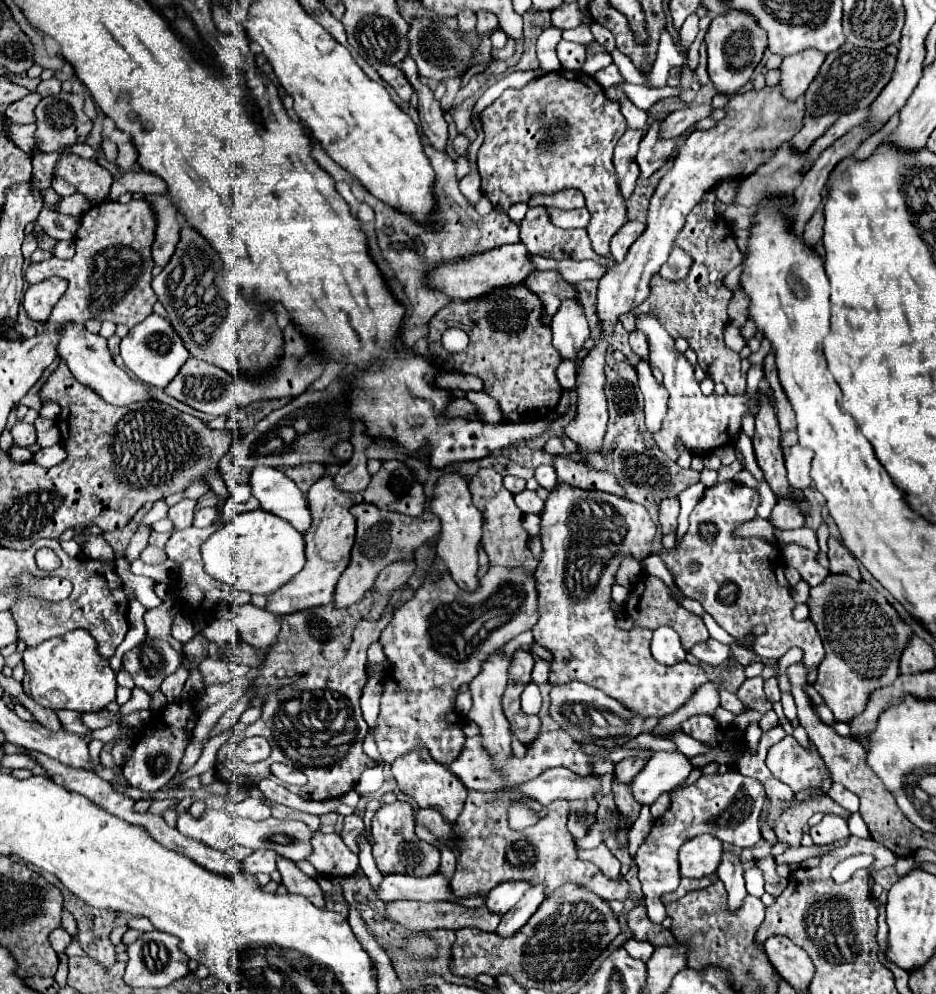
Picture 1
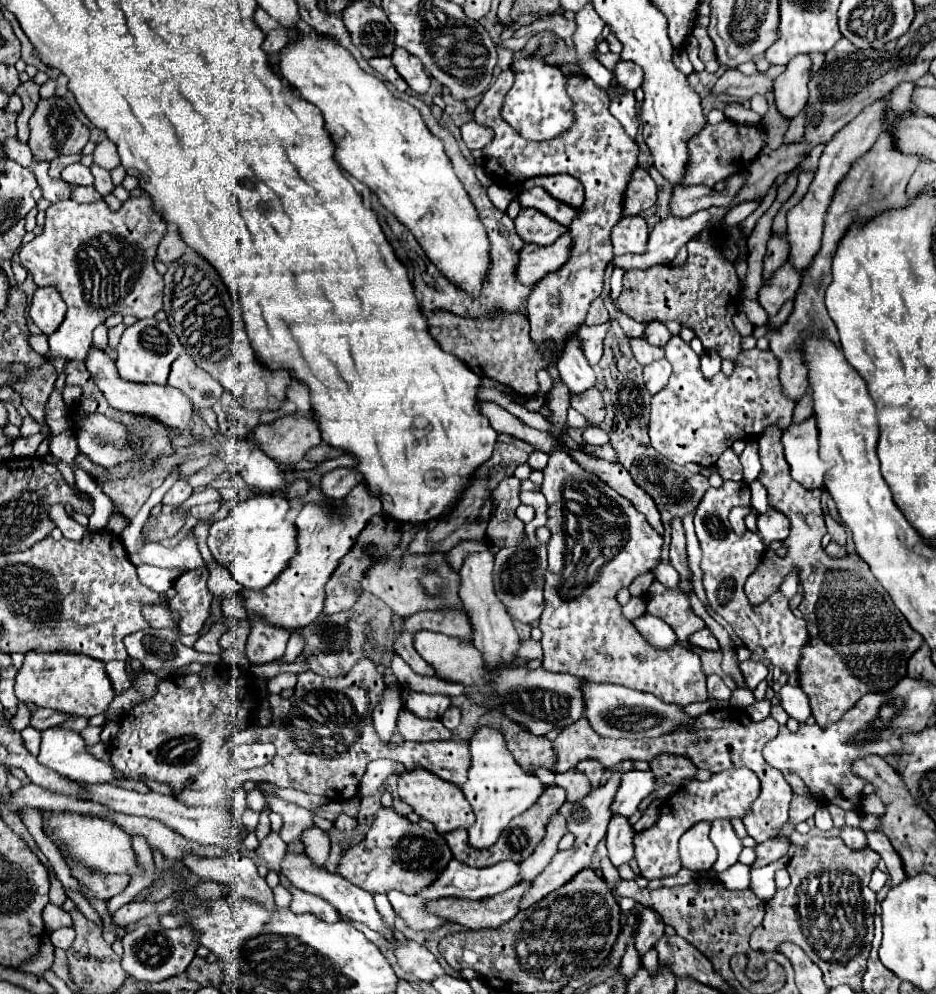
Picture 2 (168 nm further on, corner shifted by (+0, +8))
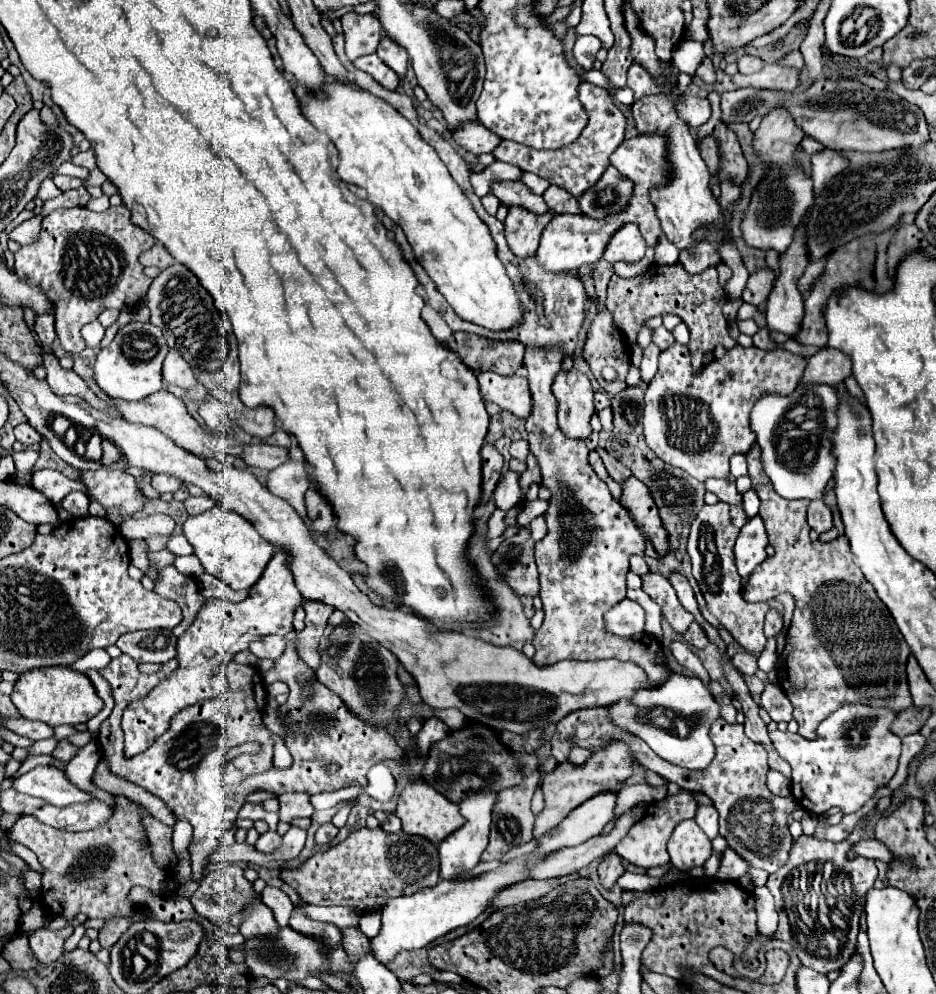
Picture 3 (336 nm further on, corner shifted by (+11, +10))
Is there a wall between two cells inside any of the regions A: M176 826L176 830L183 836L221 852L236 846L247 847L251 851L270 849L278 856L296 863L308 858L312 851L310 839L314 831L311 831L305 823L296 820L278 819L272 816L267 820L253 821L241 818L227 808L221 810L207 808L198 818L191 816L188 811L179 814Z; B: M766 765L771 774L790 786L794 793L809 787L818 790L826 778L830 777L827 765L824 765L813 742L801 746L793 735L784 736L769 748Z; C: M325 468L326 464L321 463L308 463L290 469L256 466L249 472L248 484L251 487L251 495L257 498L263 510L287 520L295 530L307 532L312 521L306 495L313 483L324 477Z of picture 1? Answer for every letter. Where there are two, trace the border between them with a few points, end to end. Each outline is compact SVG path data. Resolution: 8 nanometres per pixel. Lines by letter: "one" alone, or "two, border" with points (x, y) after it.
A: one
B: one
C: two, border (282, 469), (294, 482), (306, 494)

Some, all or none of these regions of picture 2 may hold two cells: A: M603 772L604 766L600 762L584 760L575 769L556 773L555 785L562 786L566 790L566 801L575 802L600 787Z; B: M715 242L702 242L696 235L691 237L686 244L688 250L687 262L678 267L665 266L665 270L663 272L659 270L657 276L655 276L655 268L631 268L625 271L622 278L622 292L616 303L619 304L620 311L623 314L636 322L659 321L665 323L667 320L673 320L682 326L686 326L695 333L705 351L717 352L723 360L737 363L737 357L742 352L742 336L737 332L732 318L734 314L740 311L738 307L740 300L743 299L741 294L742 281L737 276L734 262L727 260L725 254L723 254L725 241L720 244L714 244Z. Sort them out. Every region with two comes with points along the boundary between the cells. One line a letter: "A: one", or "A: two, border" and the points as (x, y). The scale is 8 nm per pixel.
A: two, border (576, 769), (588, 780), (590, 790)
B: one

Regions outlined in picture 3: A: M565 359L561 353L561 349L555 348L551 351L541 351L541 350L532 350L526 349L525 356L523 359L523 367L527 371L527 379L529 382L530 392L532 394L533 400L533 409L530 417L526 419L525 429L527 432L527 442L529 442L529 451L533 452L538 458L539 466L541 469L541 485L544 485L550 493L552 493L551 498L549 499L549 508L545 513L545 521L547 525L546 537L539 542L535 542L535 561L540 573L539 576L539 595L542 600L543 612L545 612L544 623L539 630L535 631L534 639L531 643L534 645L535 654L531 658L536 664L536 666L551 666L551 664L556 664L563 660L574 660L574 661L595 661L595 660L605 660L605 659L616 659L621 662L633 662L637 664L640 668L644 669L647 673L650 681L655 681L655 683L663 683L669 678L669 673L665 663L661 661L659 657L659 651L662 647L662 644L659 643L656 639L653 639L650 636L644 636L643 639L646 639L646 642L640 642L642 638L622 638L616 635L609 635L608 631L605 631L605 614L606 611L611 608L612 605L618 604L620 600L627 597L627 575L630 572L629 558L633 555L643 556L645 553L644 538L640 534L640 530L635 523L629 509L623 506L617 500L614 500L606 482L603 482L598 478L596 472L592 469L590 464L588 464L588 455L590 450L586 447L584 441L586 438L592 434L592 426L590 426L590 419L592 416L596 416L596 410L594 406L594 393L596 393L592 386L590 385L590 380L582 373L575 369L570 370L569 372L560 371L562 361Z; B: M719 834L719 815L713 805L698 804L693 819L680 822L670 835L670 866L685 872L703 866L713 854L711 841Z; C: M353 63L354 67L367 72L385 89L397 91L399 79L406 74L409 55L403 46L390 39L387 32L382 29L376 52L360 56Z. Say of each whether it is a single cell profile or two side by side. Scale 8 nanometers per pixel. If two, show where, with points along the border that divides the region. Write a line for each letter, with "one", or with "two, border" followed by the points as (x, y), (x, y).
A: two, border (559, 370), (550, 386), (551, 394), (556, 400), (556, 422), (569, 438), (584, 440)
B: two, border (693, 819), (701, 830), (710, 841)
C: two, border (375, 52), (387, 65), (400, 77)

